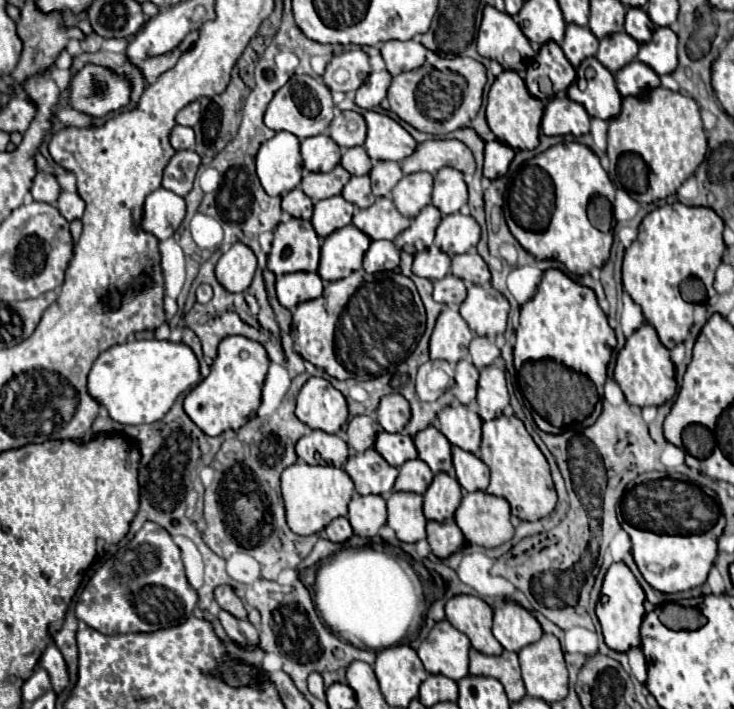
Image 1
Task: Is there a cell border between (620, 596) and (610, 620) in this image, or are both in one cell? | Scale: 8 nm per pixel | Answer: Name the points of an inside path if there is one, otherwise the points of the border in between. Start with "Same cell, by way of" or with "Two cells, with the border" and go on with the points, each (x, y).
Same cell, by way of (608, 618)

